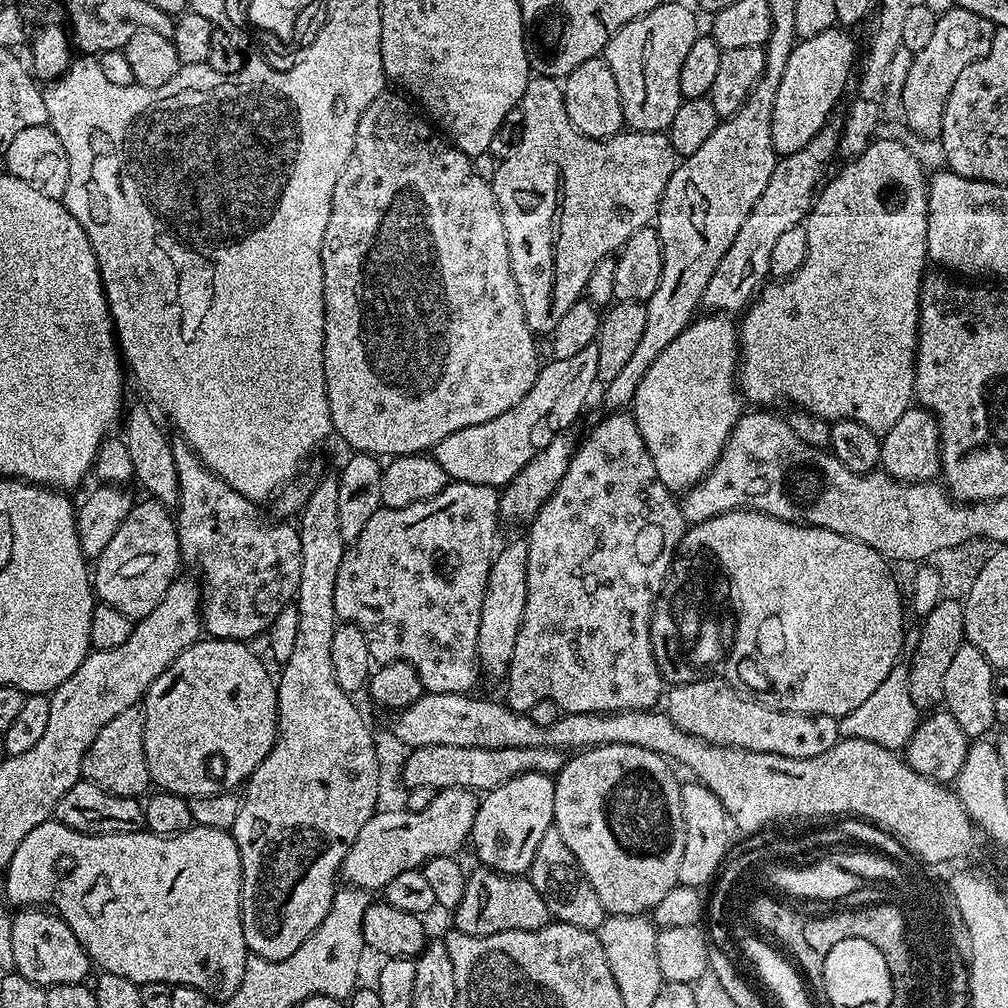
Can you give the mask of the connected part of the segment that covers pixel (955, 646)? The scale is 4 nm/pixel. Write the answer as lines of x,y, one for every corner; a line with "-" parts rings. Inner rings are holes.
953,598
940,600
938,606
923,617
920,628
920,641
916,644
916,653
908,664
908,685
910,696
914,698
916,708
921,710
936,710
943,705
946,690
946,674
954,654
966,643
964,634
963,603

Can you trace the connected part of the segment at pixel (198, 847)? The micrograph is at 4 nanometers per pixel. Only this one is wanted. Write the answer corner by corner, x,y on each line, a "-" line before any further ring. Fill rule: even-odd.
53,818
42,822
42,826
34,826
26,838
14,850
14,858
8,863
6,869
8,878
4,882
3,895
7,903
15,906
47,906
55,915
64,919
66,926
74,930
74,938
82,942
88,951
93,965
100,972
118,974
137,986
150,982
163,984
190,986
205,992
213,1001
223,1002
235,994
242,986
242,978
246,970
246,962
250,955
244,937
244,917
240,906
240,891
244,888
244,875
242,874
242,858
238,854
236,839
231,831
223,832
217,828
202,828
194,826
189,832
177,836
155,836
150,831
127,832
126,834
110,834
109,836
83,836
78,830
67,828
59,820

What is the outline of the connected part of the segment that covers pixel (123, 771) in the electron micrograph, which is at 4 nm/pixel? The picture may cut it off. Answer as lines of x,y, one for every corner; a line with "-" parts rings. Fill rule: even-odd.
136,708
118,714
98,734
84,755
83,775
115,796
140,798
149,791
152,775
144,749
144,717

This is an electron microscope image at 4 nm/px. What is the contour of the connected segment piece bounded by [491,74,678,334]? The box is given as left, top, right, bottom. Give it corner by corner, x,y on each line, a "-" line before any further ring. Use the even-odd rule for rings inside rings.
536,74
529,79
528,88
524,92
522,101
522,112
523,108
524,133
522,131
519,133
518,151
511,162
504,162
499,165
497,176
491,186
498,206
502,210
502,222
506,226
506,238
512,255
512,273
520,287
520,297
522,298
524,313
528,316
528,324
532,327
533,333
541,334
540,332
545,332
545,334
551,334
555,332
558,324
562,322
562,318
566,318
566,312
585,295
590,276
594,274
596,268
609,259
608,255
611,252
613,254
619,253
626,241
635,232
641,232
657,219
660,210
660,199
674,174
678,157
674,146
664,132
622,130
618,135
612,136
608,140
591,140
588,136
584,136
573,126
566,114
566,102
564,101
564,90
561,81
551,76

